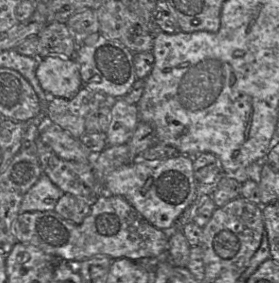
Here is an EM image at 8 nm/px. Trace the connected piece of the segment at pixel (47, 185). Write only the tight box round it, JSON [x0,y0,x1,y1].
[20,174,65,211]

